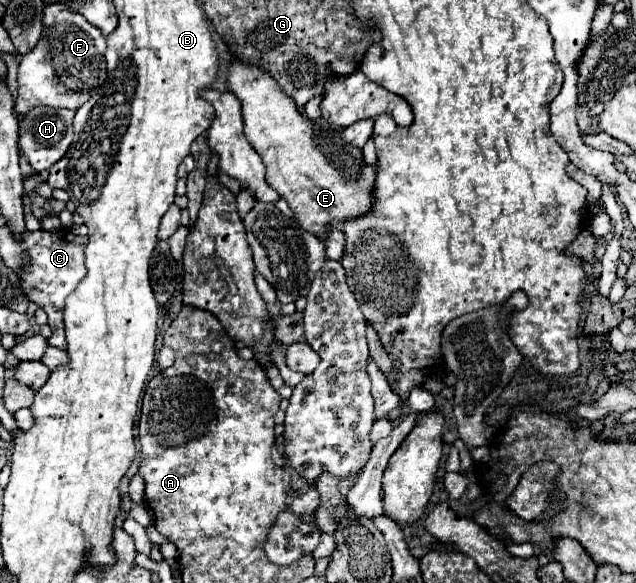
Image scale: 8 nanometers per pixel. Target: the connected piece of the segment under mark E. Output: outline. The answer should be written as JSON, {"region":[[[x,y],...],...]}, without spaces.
{"region":[[[232,55],[226,75],[228,89],[242,101],[242,119],[244,119],[244,135],[250,141],[254,149],[258,149],[264,165],[266,165],[266,179],[268,185],[288,201],[294,221],[310,231],[312,235],[326,239],[328,227],[342,227],[344,221],[362,217],[370,213],[374,207],[374,183],[376,183],[376,165],[368,165],[364,161],[362,149],[356,145],[350,145],[342,139],[338,129],[322,127],[316,121],[306,119],[292,97],[288,97],[282,87],[268,75],[268,71],[262,71],[256,65],[248,65],[246,61]]]}

